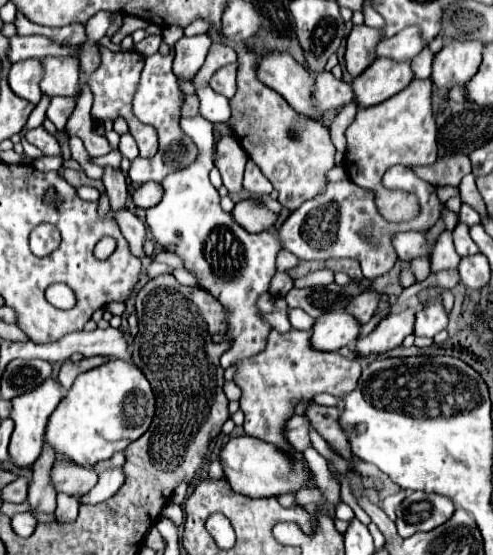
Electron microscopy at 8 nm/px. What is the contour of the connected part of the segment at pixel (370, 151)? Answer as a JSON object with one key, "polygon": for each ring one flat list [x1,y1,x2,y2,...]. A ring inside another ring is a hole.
{"polygon":[[414,78,404,90,384,100,380,106,358,110,354,122,346,130,348,148,344,154,344,168,354,184,378,192,382,190,378,182,382,180,382,174,390,166,394,164,420,166,436,162,438,128,432,112,430,94,432,94,432,82]]}

